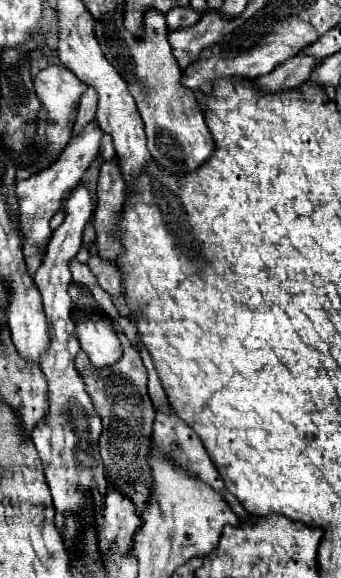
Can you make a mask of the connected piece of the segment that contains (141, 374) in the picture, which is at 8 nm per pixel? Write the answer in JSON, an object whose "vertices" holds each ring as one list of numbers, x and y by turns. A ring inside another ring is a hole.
{"vertices":[[118,335,124,347,122,359,106,369,96,369,88,361,84,351,78,351,74,359,74,367,80,373,86,393,90,395,98,417,102,419,104,431,100,435,100,455,106,465,108,483,114,485,118,491,126,493,132,503,138,507,138,513,148,503,150,493,150,467,148,467,148,453,150,453,150,437,152,437,152,423,154,423,154,405,150,403,148,389,146,389,146,367,140,359,140,353,128,343,126,335],[142,471,148,475,148,481,142,483]]}

